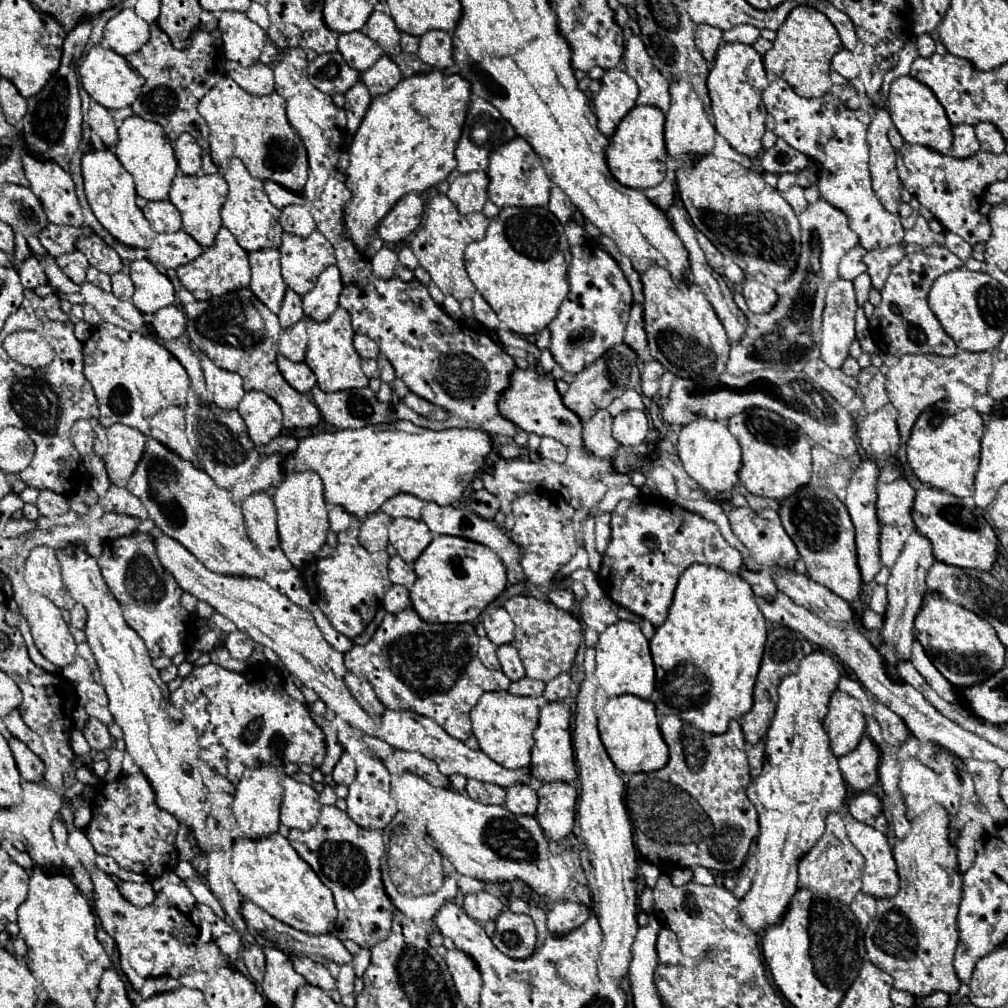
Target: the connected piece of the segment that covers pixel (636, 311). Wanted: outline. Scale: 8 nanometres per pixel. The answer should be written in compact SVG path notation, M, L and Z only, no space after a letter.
M631 304L631 308L629 308L629 320L627 320L623 342L629 344L637 352L637 356L641 356L647 350L647 340L645 340L645 332L643 332L643 318L641 318L641 306L637 306L637 304Z

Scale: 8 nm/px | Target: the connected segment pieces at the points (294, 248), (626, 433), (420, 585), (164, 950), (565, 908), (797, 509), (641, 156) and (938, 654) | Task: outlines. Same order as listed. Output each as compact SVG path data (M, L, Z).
M317 230L307 238L285 234L279 250L281 250L283 280L287 288L299 296L307 294L313 288L317 276L327 266L335 264L331 244Z
M639 410L621 412L613 418L613 438L621 446L637 446L643 444L649 434L647 418Z
M435 536L413 562L415 582L409 588L411 608L435 624L473 622L505 590L507 574L499 556L477 542L457 536Z
M99 868L89 870L91 882L93 882L93 910L101 924L101 928L113 938L117 950L119 950L119 964L121 972L127 978L127 982L141 990L143 982L147 978L157 976L173 976L181 978L183 974L193 974L193 958L197 954L197 942L189 940L185 936L185 914L179 912L175 904L171 904L161 892L155 896L155 900L145 906L137 908L131 902L127 902L119 890L113 878Z
M561 900L561 902L555 902L553 908L547 912L547 928L551 934L563 936L567 932L573 932L587 918L589 918L587 906L571 900Z
M805 484L801 490L793 490L789 498L781 498L777 512L785 532L795 542L801 560L807 564L809 576L841 598L853 600L863 580L855 562L855 528L843 500L829 488Z
M633 106L623 120L617 124L615 132L609 138L609 146L605 150L609 172L617 182L629 188L645 190L651 186L657 186L667 170L667 150L663 140L663 126L665 126L665 114L657 110L655 106Z
M925 594L915 618L915 638L935 668L957 688L983 682L1005 664L1005 646L999 642L993 626L965 606L949 602L939 594Z

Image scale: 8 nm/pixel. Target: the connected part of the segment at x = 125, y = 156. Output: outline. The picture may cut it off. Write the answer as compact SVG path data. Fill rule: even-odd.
M129 116L119 124L119 142L115 146L115 154L121 160L121 164L125 166L125 170L133 176L135 180L135 188L137 194L145 200L165 200L173 178L179 170L179 162L175 156L175 148L173 142L167 138L167 134L163 132L163 128L153 122L153 120L145 120L139 116Z

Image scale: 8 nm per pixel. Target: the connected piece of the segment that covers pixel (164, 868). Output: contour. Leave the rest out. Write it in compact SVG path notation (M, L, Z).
M141 772L123 774L107 782L105 790L107 792L101 804L91 814L91 822L83 828L95 852L111 856L123 870L139 872L149 878L173 870L179 860L175 852L175 834L179 822L173 814L155 804L155 796L147 778Z

